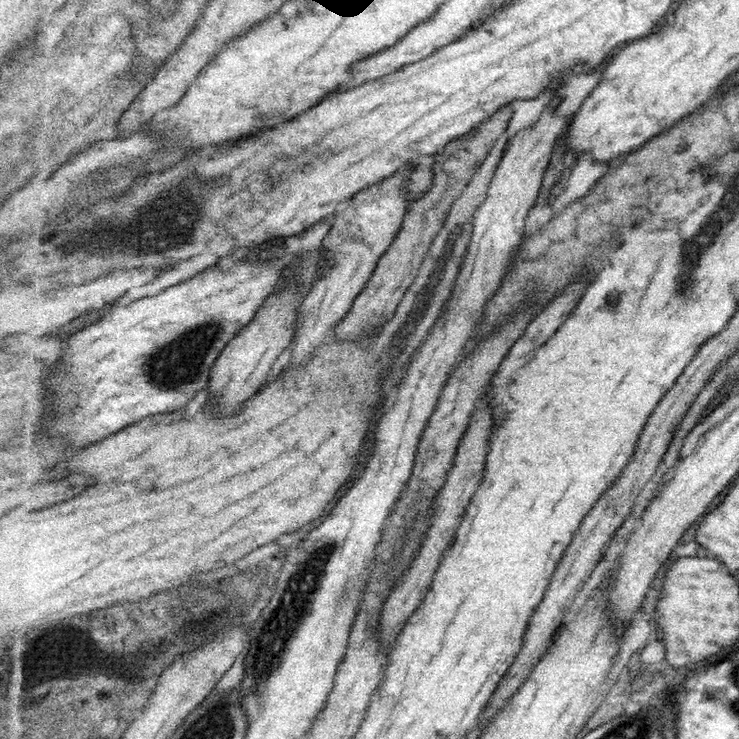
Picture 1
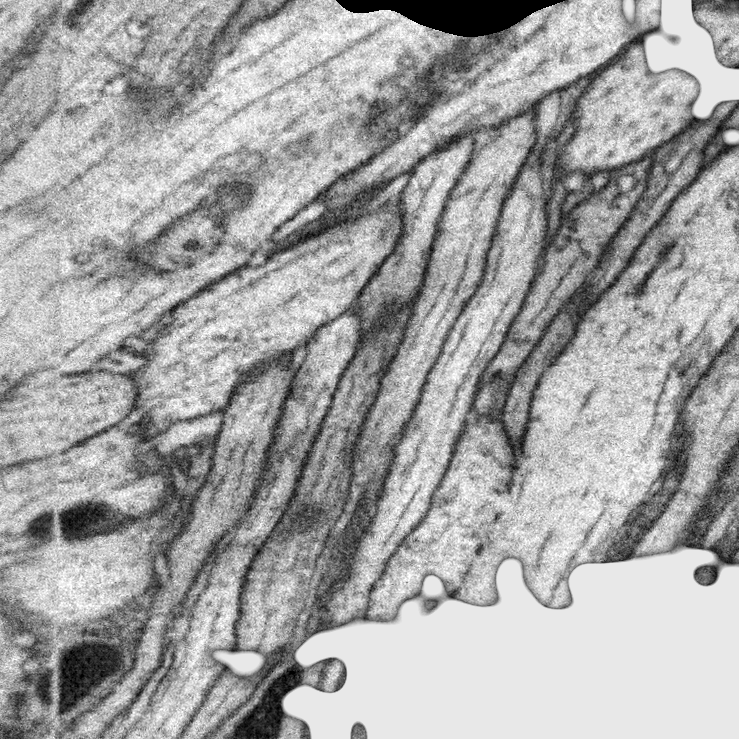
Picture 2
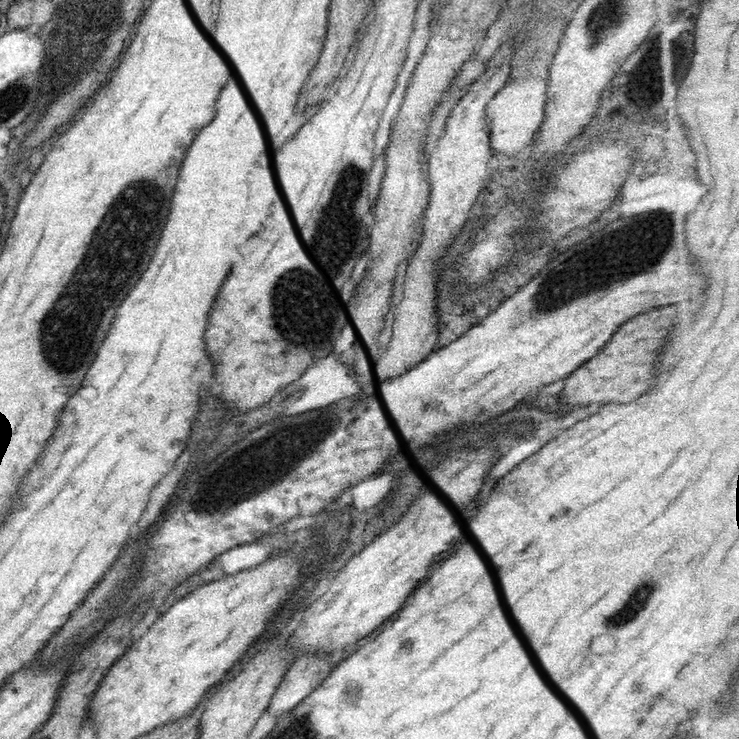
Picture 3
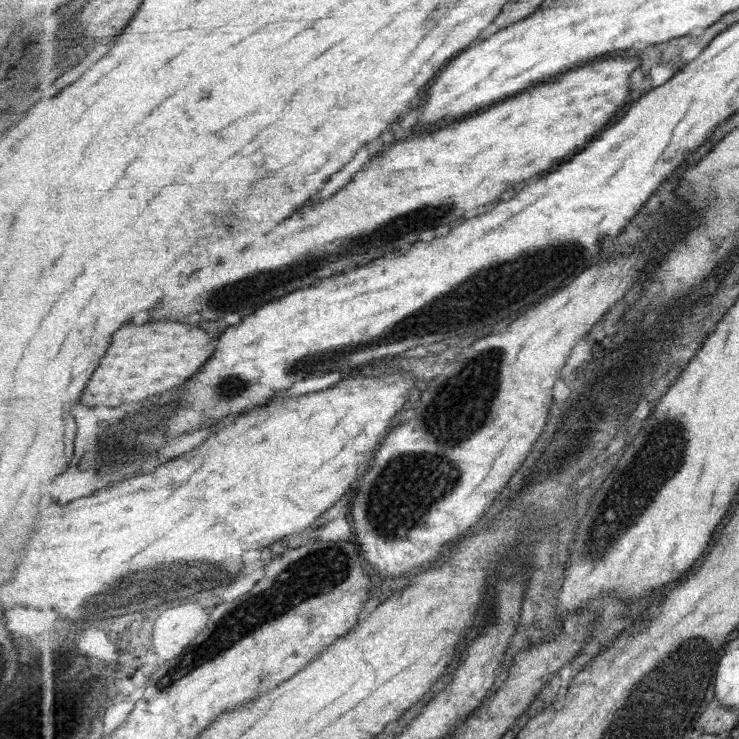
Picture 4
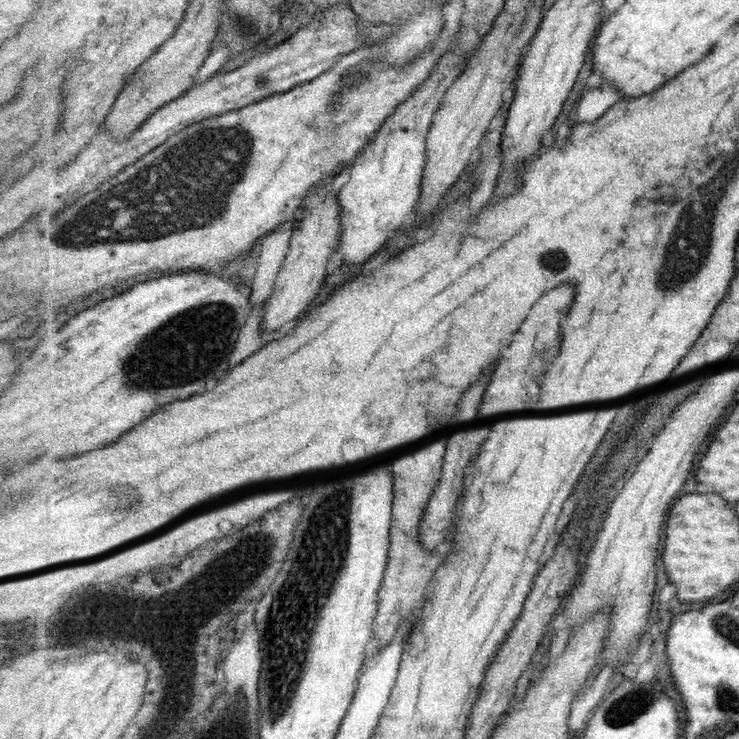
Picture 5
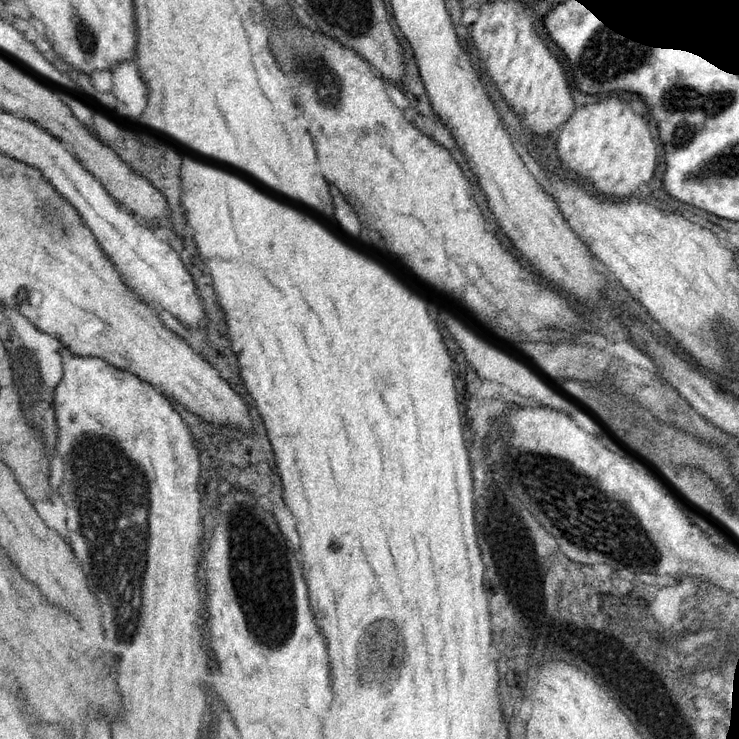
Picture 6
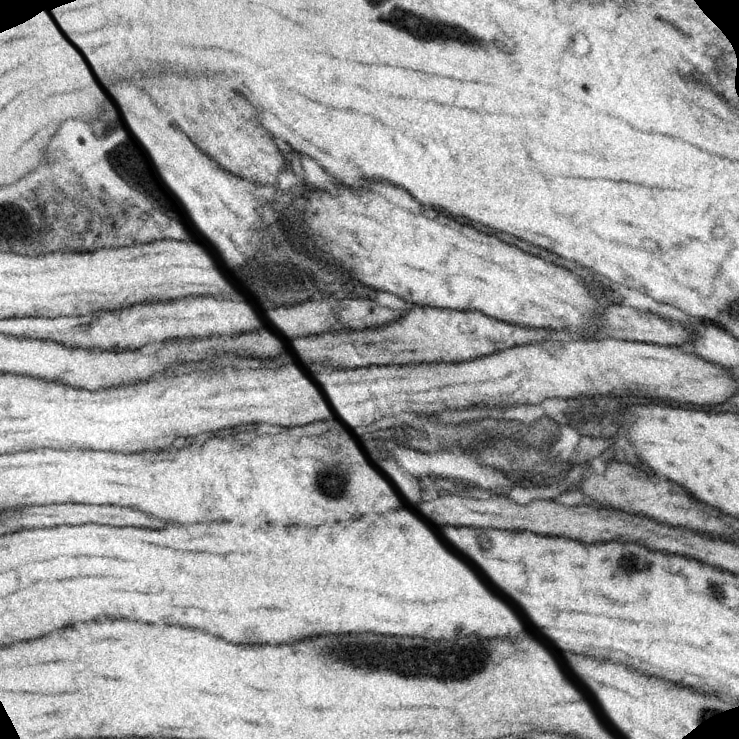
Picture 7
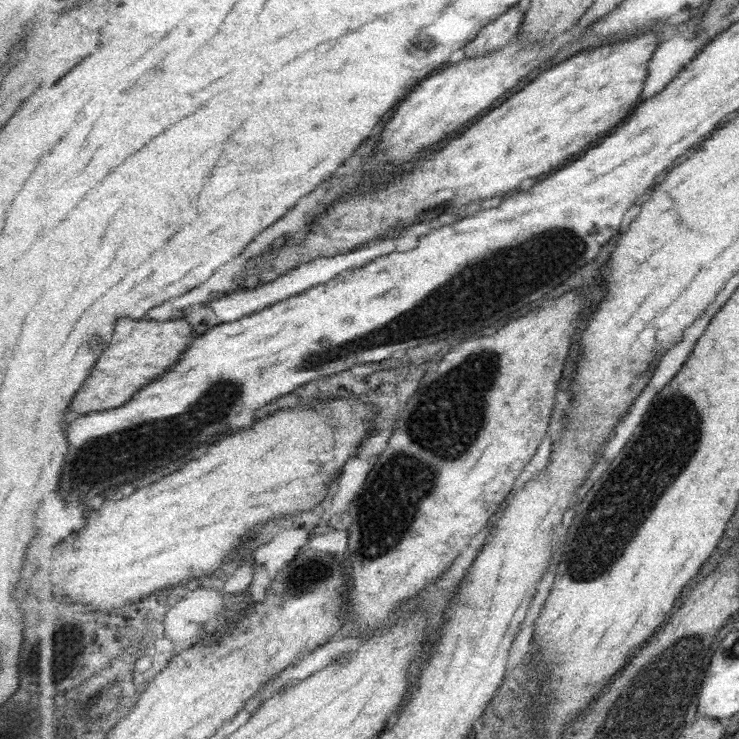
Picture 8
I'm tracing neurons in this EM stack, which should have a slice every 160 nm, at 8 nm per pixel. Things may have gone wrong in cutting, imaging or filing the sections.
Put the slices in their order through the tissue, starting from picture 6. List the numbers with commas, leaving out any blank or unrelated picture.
6, 5, 1, 2, 7, 3, 8, 4

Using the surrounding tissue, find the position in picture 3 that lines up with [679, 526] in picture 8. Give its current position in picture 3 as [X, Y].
[55, 234]

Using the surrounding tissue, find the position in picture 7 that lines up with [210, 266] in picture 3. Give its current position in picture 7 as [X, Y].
[343, 566]

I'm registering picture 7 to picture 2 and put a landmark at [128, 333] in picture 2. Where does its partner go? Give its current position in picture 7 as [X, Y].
[305, 126]

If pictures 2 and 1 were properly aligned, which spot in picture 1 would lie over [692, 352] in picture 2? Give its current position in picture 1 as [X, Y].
[666, 360]

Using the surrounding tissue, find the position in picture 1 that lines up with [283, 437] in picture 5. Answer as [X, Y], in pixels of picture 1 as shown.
[258, 446]

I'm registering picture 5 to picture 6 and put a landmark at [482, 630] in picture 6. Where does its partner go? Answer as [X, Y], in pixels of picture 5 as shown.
[161, 554]

